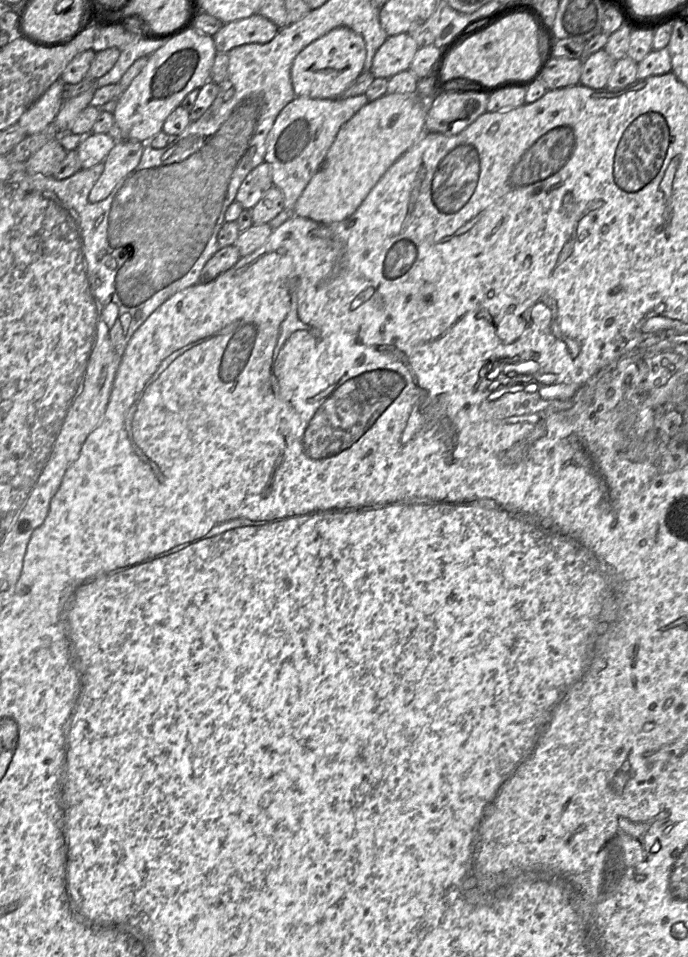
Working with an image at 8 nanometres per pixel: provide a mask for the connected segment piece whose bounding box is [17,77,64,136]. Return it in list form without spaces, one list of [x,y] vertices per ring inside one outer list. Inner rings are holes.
[[[60,77],[19,118],[17,125],[24,129],[27,136],[46,130],[54,121],[64,102],[62,89]]]

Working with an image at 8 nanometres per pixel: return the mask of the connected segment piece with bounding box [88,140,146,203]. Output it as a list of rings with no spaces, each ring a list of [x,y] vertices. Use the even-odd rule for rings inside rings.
[[[135,140],[117,141],[101,162],[105,169],[89,193],[90,202],[104,200],[110,195],[117,183],[138,165],[144,145]]]

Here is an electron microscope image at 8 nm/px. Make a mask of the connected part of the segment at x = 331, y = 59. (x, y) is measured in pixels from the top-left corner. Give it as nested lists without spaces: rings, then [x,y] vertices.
[[[338,27],[315,40],[295,58],[291,67],[291,82],[298,97],[334,99],[363,72],[366,45],[363,37],[348,27]]]

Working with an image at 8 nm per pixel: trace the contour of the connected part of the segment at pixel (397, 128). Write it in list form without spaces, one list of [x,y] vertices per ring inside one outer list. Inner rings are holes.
[[[388,94],[369,101],[339,129],[320,169],[295,202],[292,214],[316,222],[338,222],[353,214],[388,168],[425,132],[428,102],[413,94]]]

